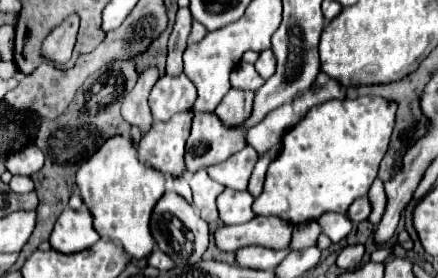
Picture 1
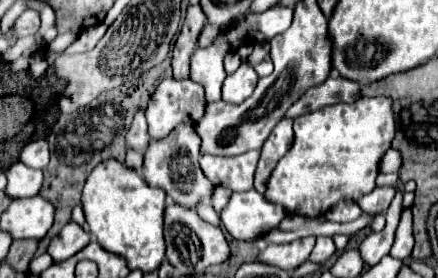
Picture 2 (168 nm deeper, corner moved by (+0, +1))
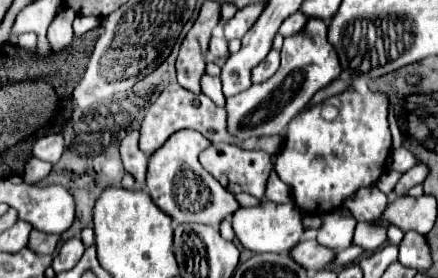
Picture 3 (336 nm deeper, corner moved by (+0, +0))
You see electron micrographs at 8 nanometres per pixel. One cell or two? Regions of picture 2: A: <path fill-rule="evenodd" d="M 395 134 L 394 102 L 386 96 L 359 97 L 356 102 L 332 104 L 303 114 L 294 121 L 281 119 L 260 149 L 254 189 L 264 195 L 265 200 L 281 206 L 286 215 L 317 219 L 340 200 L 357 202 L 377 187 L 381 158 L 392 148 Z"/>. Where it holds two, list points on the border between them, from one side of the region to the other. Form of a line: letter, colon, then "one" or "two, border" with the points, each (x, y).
A: two, border (293, 121), (291, 126), (293, 131), (291, 145), (269, 174), (264, 194)

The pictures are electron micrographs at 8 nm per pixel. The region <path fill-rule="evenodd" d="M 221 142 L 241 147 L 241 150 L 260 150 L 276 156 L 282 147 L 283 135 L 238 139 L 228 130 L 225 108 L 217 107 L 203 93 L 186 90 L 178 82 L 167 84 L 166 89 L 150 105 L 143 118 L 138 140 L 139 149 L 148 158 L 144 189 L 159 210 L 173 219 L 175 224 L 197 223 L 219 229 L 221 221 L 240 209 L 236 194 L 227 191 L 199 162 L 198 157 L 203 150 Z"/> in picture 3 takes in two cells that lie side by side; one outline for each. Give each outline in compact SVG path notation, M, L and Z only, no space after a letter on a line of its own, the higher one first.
M178 82L167 84L166 89L156 97L150 105L140 127L138 146L147 158L154 155L155 151L164 146L165 141L176 134L176 131L195 130L199 131L206 139L214 143L229 143L241 147L241 150L260 150L265 154L276 156L282 147L283 135L252 136L250 139L238 139L228 130L228 116L225 108L217 107L212 99L203 93L193 93L181 87Z
M176 131L160 150L148 158L144 189L159 210L173 219L175 224L197 223L219 229L221 221L240 209L240 200L236 199L236 194L227 191L199 162L199 154L211 144L199 131Z

